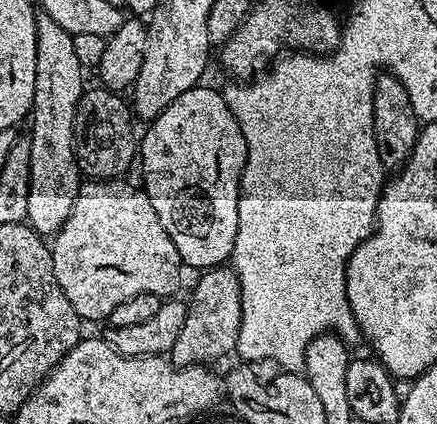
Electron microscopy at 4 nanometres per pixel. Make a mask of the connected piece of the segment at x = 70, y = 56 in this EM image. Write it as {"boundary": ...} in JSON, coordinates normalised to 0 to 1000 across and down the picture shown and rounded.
{"boundary":[[[101,38],[87,40],[80,226],[71,262],[76,309],[64,309],[62,316],[71,330],[71,434],[62,524],[96,557],[128,554],[153,519],[153,509],[162,509],[176,450],[190,436],[190,413],[176,392],[167,335],[174,250],[190,219],[185,175],[190,175],[190,158],[172,134],[167,83],[135,66],[126,47]]]}

